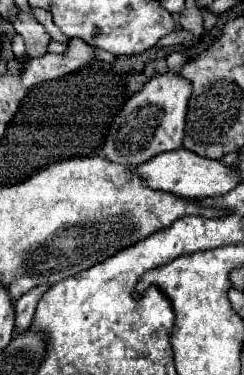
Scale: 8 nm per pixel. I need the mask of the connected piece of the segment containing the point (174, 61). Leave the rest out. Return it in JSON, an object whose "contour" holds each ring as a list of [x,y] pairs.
{"contour":[[[179,52],[171,53],[166,59],[166,63],[169,70],[171,70],[176,74],[179,73],[181,67],[186,61],[187,61],[187,58],[182,53],[179,53]]]}

